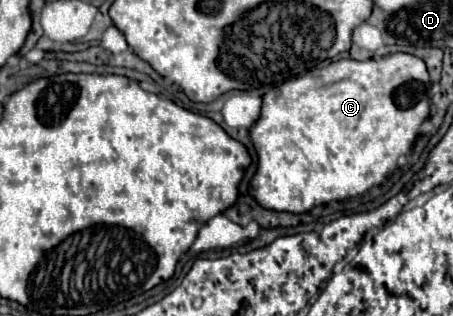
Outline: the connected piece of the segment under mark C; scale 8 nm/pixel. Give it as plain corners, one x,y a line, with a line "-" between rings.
394,53
394,55
386,55
382,59
368,59
368,61
354,61
354,59
340,59
330,63
324,69
316,69
314,75
306,73
298,79
290,79
274,89
270,89
264,97
262,97
262,113
260,119
256,121
256,125
250,129
250,137
252,143
258,151
258,173
252,179
252,195
256,197
256,201
264,207
264,209
274,209
274,211
288,211
288,213
308,213
318,205
326,205
330,201
344,201
362,193
368,193
370,189
378,187
388,175
392,175
398,167
398,157
406,155
414,141
418,139
418,131
420,125
430,117
430,77
426,71
426,63
416,57
416,55
408,55
408,53

